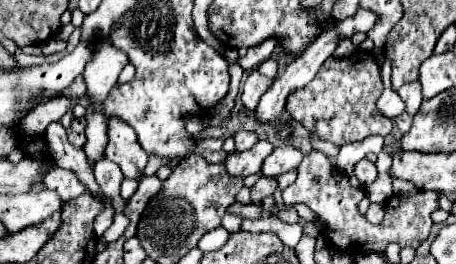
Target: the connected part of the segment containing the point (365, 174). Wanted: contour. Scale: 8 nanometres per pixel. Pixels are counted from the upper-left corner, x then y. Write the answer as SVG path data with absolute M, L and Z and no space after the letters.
M361 160L361 162L357 162L357 166L355 166L355 176L357 176L357 180L359 180L361 184L365 184L365 186L369 186L369 184L377 178L377 174L379 174L377 166L375 166L373 162L369 162L369 160Z

